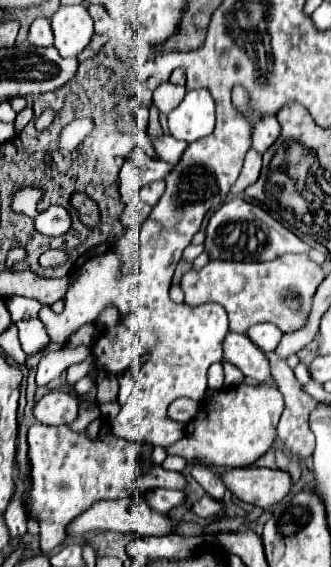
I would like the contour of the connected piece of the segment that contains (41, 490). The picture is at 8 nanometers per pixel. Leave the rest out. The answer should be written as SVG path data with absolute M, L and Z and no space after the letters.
M36 422L28 430L28 462L30 462L30 490L26 492L26 510L28 516L38 520L40 524L40 550L54 550L56 546L64 544L66 528L72 520L76 520L84 510L100 500L116 500L126 498L132 492L132 486L140 484L140 492L154 490L154 488L174 488L182 490L186 480L178 472L166 472L162 466L152 466L146 474L136 476L136 470L142 466L144 458L152 452L152 446L136 446L136 442L124 442L120 438L112 438L110 428L102 428L100 432L90 436L72 432L66 424L64 426L44 426Z

